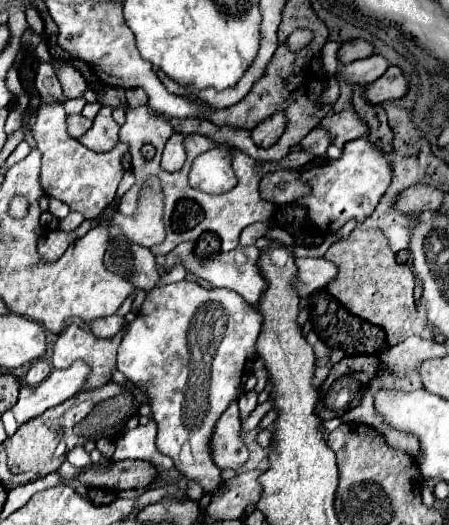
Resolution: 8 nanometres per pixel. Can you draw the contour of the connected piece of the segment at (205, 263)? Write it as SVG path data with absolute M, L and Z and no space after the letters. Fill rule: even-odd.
M250 245L250 247L236 247L234 251L230 253L216 253L208 259L200 259L198 255L190 253L182 259L178 259L178 263L182 263L188 271L192 271L194 275L206 279L212 287L226 287L226 289L232 289L236 293L240 293L250 305L258 307L260 303L260 297L264 295L266 291L266 279L262 279L262 273L260 273L260 267L258 267L258 259L260 259L260 249Z

